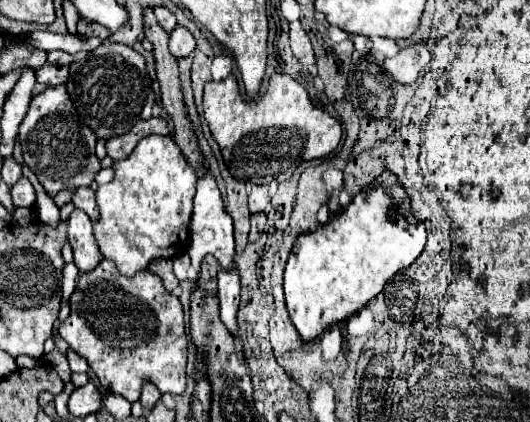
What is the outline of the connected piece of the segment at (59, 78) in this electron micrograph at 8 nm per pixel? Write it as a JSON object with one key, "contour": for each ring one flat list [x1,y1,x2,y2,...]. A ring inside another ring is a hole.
{"contour":[[45,64,37,70,37,82,45,86,59,86,65,84,69,78,69,66,51,66]]}

